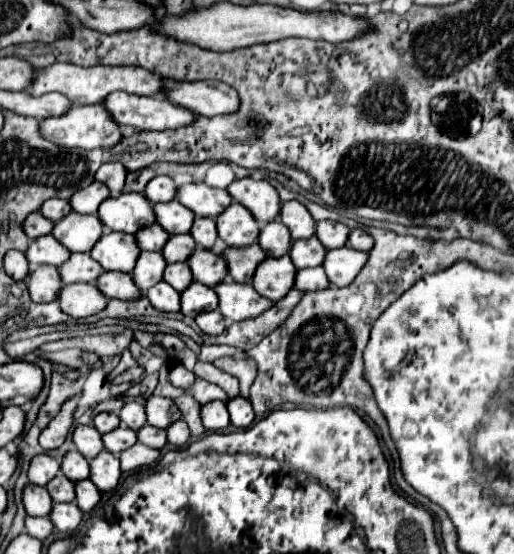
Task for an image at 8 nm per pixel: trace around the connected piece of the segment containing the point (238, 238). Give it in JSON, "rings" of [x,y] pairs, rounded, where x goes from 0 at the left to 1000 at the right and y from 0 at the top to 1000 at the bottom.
{"rings":[[[453,365],[422,394],[422,415],[426,415],[426,430],[434,430],[449,448],[488,444],[504,430],[500,397],[477,372],[469,372],[461,365]]]}

